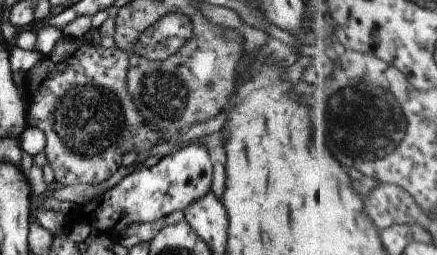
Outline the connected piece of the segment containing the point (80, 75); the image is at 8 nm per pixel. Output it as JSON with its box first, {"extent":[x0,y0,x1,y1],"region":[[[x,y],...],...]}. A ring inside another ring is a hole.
{"extent":[25,37,163,185],"region":[[[61,37],[57,41],[54,47],[45,55],[41,55],[41,59],[37,61],[34,66],[25,73],[25,101],[27,106],[25,107],[25,122],[29,126],[41,129],[44,133],[44,148],[43,152],[46,157],[46,163],[48,163],[54,173],[54,180],[59,185],[81,185],[81,183],[87,183],[87,185],[99,185],[103,183],[105,179],[109,179],[113,172],[120,166],[124,153],[135,152],[136,155],[144,150],[147,150],[150,145],[162,143],[163,141],[158,137],[155,130],[152,130],[148,126],[144,126],[144,119],[137,113],[134,103],[132,102],[129,92],[126,90],[126,73],[128,68],[128,53],[117,47],[103,48],[100,45],[91,43],[84,39],[71,39]]]}

